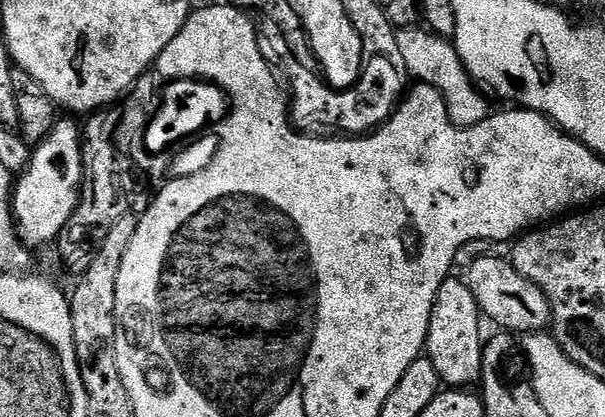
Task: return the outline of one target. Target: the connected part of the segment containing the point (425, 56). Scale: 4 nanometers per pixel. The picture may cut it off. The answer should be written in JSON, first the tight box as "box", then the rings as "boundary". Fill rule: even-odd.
{"box":[397,25,488,129],"boundary":[[[418,25],[401,28],[397,32],[397,37],[400,63],[405,74],[407,76],[410,74],[418,83],[432,85],[440,92],[446,102],[451,123],[463,129],[483,126],[488,118],[487,96],[466,72],[466,66],[462,64],[462,59],[458,56],[458,50],[453,42],[449,38],[436,35],[433,31],[423,29]]]}

